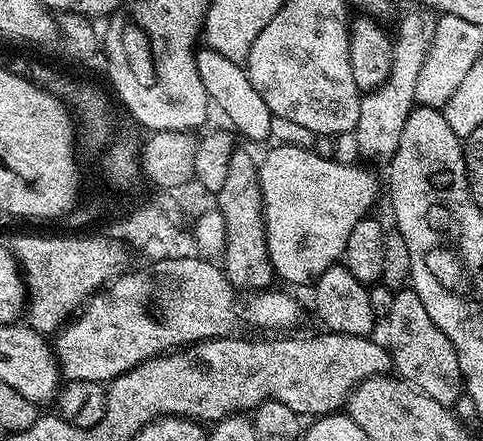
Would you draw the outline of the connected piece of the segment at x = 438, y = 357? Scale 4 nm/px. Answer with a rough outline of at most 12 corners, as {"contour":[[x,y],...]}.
{"contour":[[396,290],[385,343],[398,378],[433,401],[465,391],[449,337]]}

